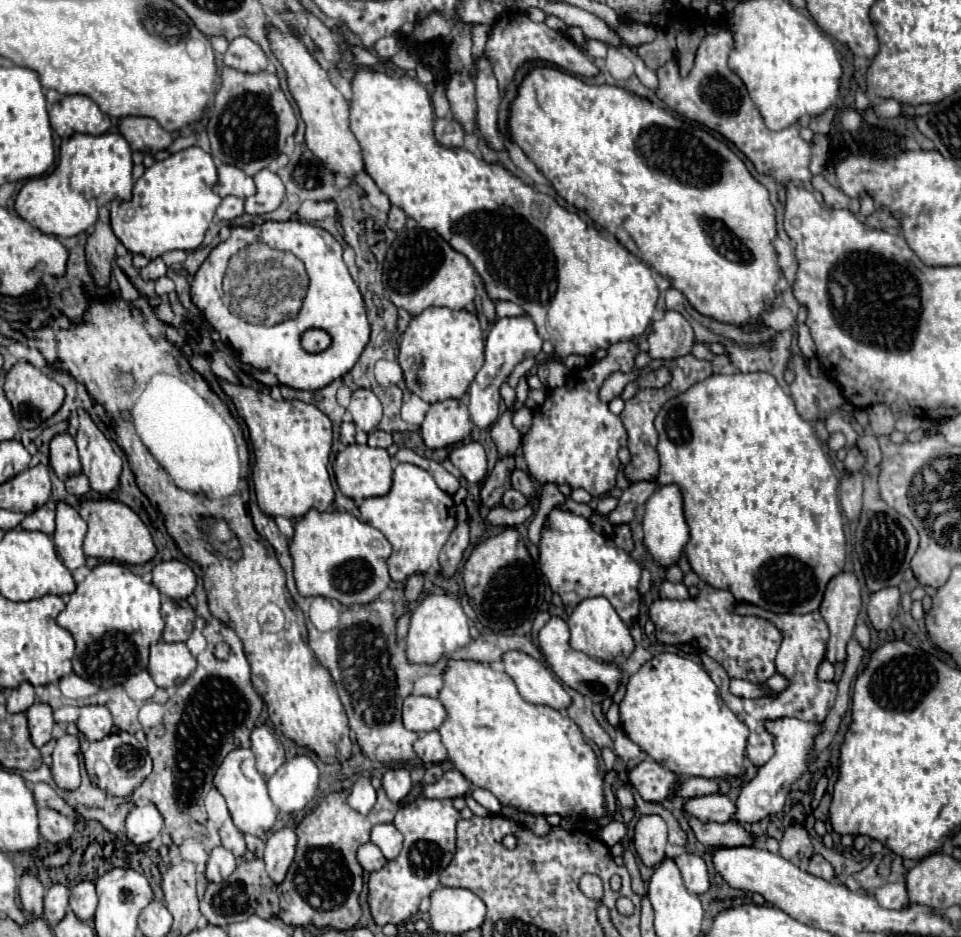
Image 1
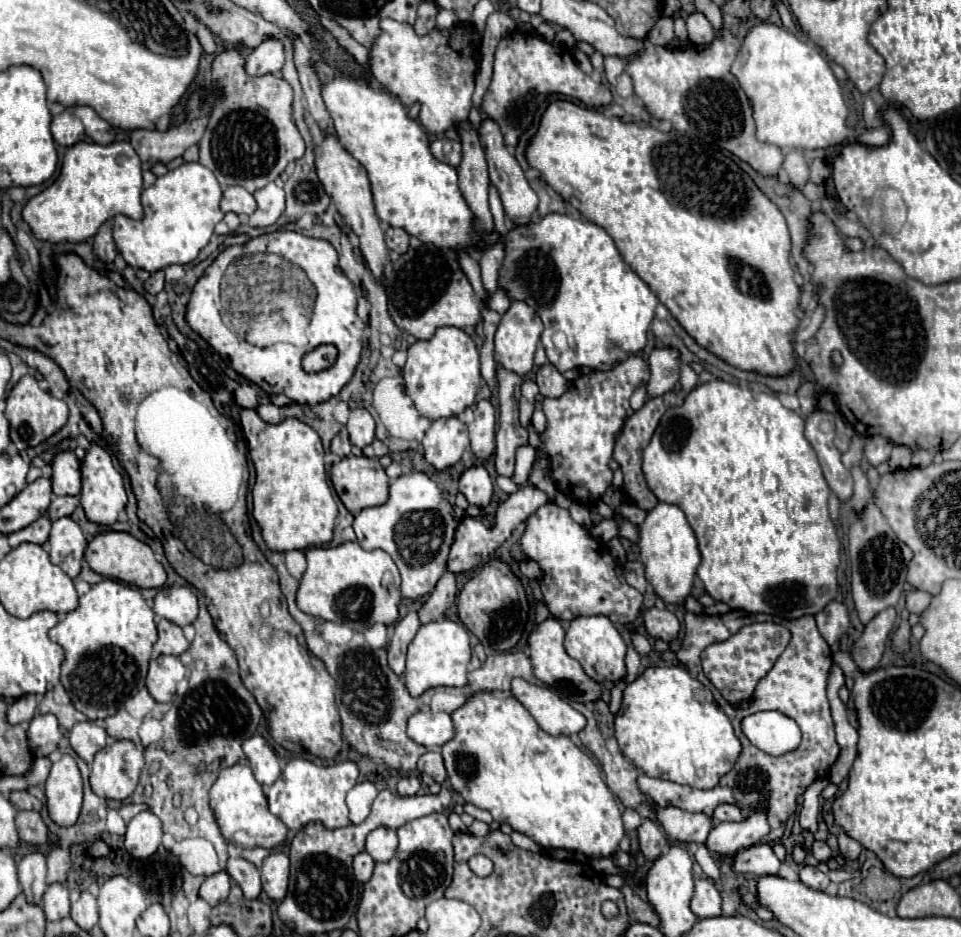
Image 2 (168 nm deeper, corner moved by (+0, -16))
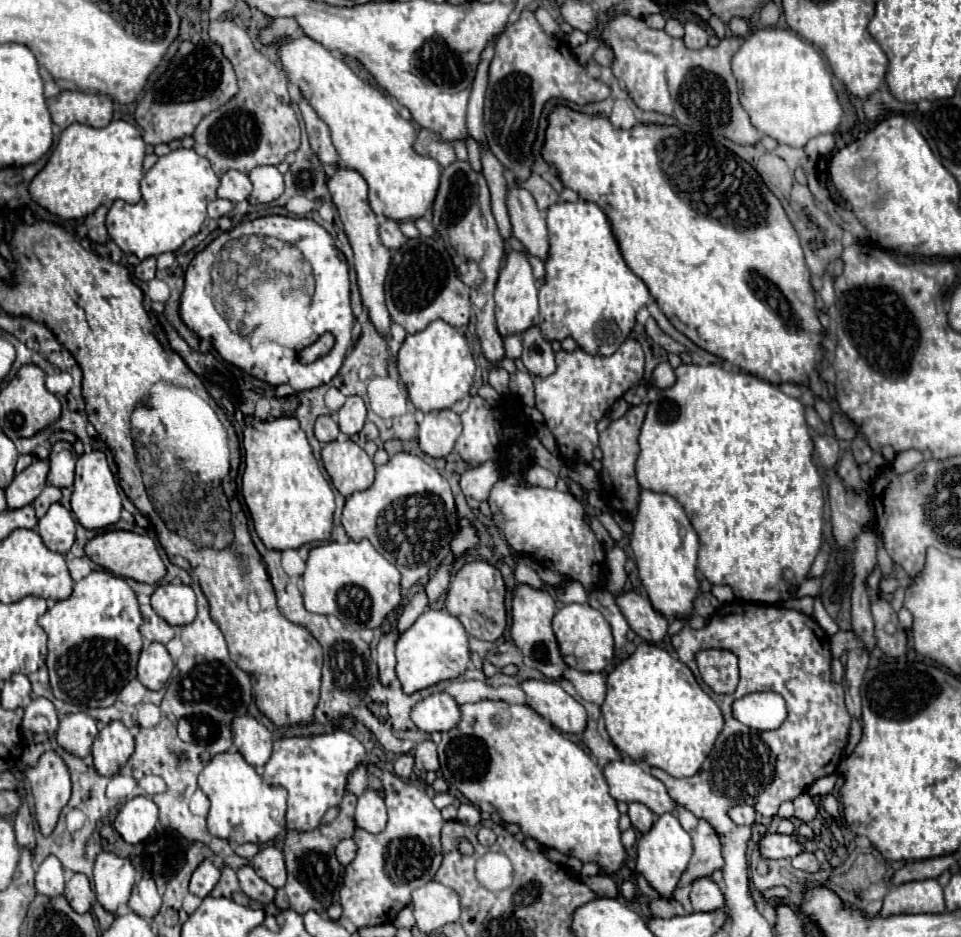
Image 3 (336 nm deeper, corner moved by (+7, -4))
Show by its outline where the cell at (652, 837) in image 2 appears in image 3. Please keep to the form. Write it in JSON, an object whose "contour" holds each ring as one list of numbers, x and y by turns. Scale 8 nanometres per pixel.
{"contour":[[632,802,628,804,628,816,632,820,632,826,638,830,638,832,648,832,648,828,652,828,654,824,654,812,650,812,644,804,640,802]]}

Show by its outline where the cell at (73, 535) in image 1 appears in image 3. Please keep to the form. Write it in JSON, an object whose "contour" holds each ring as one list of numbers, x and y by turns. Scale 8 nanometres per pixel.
{"contour":[[52,504,44,518,38,520,38,534,42,536,44,544,54,550,66,554,74,544,74,532,76,524,72,520,70,510,66,510,62,504]]}

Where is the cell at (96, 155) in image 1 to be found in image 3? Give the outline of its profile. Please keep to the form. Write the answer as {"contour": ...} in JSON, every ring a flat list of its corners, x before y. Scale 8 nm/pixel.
{"contour":[[112,120,106,128,92,128,80,122,70,124,58,140,58,146,50,154,46,166,34,176,30,182,30,196,36,204,46,208,48,212,56,214,62,220,82,218,92,214,102,204,112,204,114,200,124,200,128,204,136,204,140,200,140,180,144,176,144,162,146,144,142,138,142,130,126,120]]}

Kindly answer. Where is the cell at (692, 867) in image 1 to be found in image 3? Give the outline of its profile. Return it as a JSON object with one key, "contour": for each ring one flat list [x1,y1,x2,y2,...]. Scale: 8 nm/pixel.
{"contour":[[712,878,708,880,696,880,690,890,690,902,694,912,714,912,724,906,724,894]]}

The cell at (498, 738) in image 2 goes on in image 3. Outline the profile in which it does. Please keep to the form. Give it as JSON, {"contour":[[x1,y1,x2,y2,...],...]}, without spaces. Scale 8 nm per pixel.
{"contour":[[494,700,464,704,462,722,442,734,438,756,446,782,458,788,482,812,500,814,506,822,520,826,524,836,538,840,546,848,556,848,582,862,596,862,606,874,614,874,624,866,626,850,618,828,620,812,616,800,610,796,602,770,590,754,568,740,530,706]]}

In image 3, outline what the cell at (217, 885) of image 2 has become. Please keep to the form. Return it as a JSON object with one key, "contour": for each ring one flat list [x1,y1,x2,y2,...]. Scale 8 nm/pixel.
{"contour":[[204,860,192,874,190,880,190,892,198,898,206,898,212,888,216,886,216,882,220,880,220,868,216,868,210,860]]}

